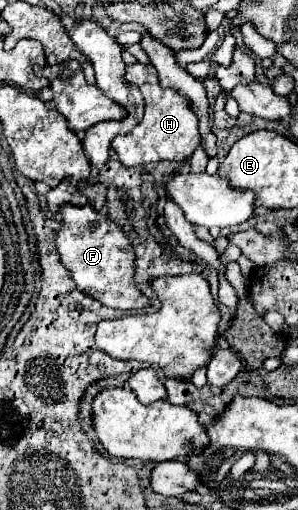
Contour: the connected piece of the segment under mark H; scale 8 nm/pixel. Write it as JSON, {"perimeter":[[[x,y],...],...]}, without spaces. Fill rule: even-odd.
{"perimeter":[[[129,65],[127,67],[127,81],[135,83],[141,89],[141,95],[145,99],[145,115],[143,121],[125,137],[115,137],[111,147],[119,155],[119,161],[125,167],[137,167],[143,163],[155,163],[155,161],[185,161],[193,155],[193,151],[199,147],[201,137],[197,137],[197,117],[193,117],[193,111],[189,109],[189,101],[181,97],[179,93],[173,93],[171,89],[161,89],[157,71],[153,65]]]}

